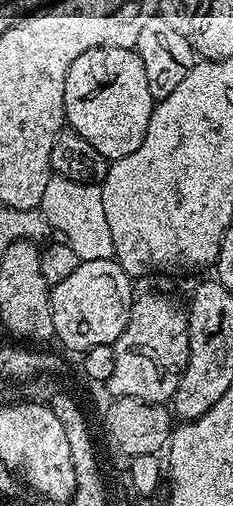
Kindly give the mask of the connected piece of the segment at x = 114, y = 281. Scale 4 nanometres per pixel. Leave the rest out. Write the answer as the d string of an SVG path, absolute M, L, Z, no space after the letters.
M113 257L83 261L63 283L55 283L49 290L51 319L56 340L69 349L84 351L100 345L111 345L123 335L129 322L133 298L134 278Z

